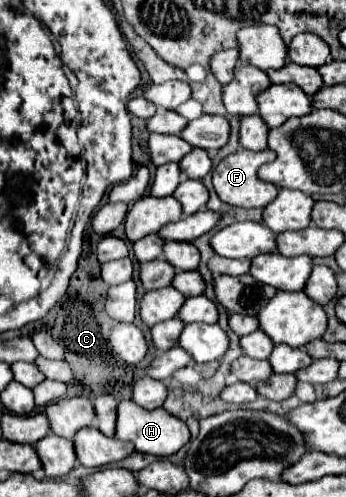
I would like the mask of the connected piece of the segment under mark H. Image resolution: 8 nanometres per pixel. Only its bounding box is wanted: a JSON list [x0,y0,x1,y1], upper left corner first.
[115,401,189,457]

